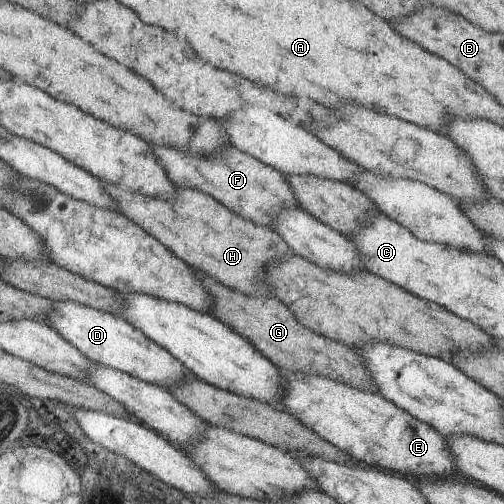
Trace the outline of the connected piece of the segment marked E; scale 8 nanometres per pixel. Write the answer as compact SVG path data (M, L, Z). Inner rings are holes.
M282 371L285 374L283 410L299 418L305 426L313 428L317 434L347 452L355 461L415 479L442 478L444 474L450 477L448 474L456 473L447 437L384 399L381 393L351 388L347 384L329 380L329 377L301 377Z

